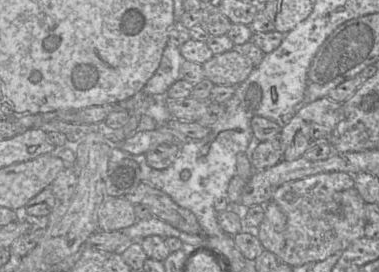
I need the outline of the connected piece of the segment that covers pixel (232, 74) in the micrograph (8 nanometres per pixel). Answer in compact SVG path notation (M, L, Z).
M235 48L215 54L202 64L204 76L214 85L237 86L251 73L254 66Z

